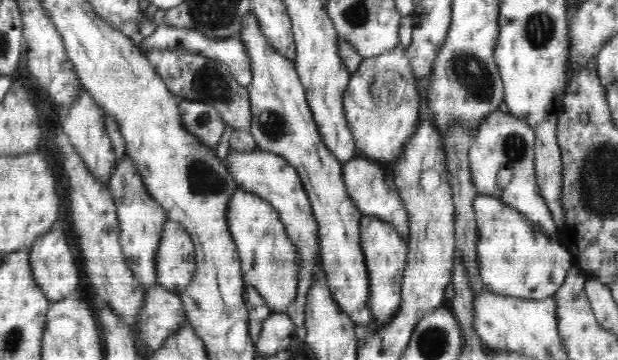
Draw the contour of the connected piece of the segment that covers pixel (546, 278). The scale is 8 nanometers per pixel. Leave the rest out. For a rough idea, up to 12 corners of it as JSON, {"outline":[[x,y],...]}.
{"outline":[[496,197],[473,198],[479,278],[497,295],[553,296],[565,244]]}

